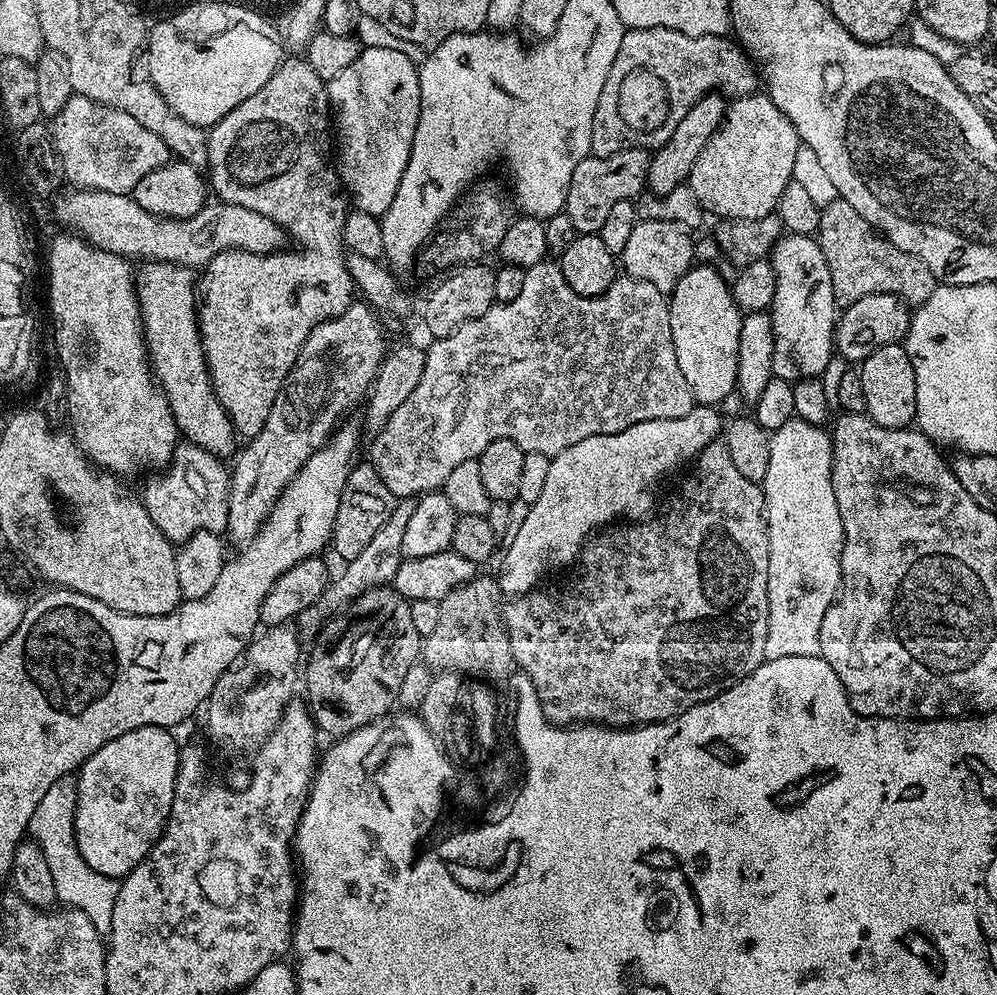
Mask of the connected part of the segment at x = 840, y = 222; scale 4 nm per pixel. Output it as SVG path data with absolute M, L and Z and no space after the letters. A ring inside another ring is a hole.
M838 198L820 210L818 243L826 258L826 266L830 266L830 282L837 305L847 306L870 294L890 294L900 297L909 306L919 306L926 302L926 298L930 298L938 283L934 274L930 274L930 266L926 266L922 258L918 258L913 252L898 250L898 246L884 239L870 226L870 222L866 222L866 218L862 218L862 214L858 214L858 210L854 210L854 206L850 206L850 202L845 200Z

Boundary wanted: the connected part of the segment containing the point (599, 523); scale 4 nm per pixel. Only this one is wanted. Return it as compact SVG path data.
M693 406L690 414L686 414L682 418L658 418L650 422L638 422L634 426L626 426L626 430L622 430L618 434L598 434L594 438L582 438L582 442L577 442L575 446L570 446L566 450L562 450L562 454L553 456L550 459L550 471L546 473L546 482L542 489L542 495L538 498L538 502L527 505L524 516L524 521L517 523L514 528L516 537L508 544L508 549L504 552L504 561L500 564L500 576L498 575L498 583L500 585L501 593L505 597L515 598L517 596L525 596L528 592L533 591L537 587L536 584L543 578L547 572L552 572L555 568L564 568L575 565L581 550L584 548L586 541L593 534L615 525L617 522L640 522L645 518L653 515L652 507L656 504L656 496L652 493L652 487L671 470L675 464L680 464L683 460L691 461L693 458L700 455L702 451L711 440L717 439L722 432L722 420L720 424L720 416L716 413L717 409L712 406Z

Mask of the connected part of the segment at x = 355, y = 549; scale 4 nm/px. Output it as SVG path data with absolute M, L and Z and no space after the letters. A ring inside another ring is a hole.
M360 462L353 467L348 476L346 486L342 490L342 498L338 502L338 514L332 527L332 538L330 541L331 551L336 551L341 556L341 561L356 560L366 546L370 546L370 540L382 526L392 517L398 498L386 490L386 484L372 467L371 463Z

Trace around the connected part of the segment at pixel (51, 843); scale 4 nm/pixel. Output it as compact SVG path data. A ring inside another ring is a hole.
M64 786L57 787L49 792L46 806L41 807L38 815L32 819L30 836L40 845L46 866L50 866L50 874L54 874L57 901L69 909L80 911L101 934L107 934L114 918L114 902L118 898L120 886L113 877L98 874L86 866L76 845L75 817L75 795L69 789L67 792Z

